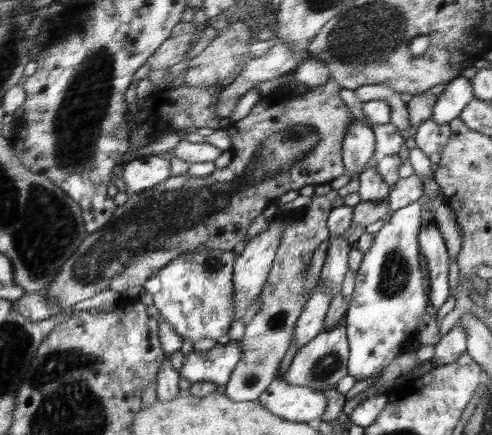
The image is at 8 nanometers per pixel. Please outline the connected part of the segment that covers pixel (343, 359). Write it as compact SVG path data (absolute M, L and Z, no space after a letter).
M344 320L338 326L326 327L317 338L306 346L302 346L294 355L291 365L286 373L284 380L286 383L310 387L315 391L324 390L326 387L336 388L337 382L349 375L347 362L349 359L349 344L346 336Z

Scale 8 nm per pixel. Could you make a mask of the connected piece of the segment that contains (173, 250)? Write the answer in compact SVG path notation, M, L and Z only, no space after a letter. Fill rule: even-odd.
M331 79L308 91L298 90L298 96L291 96L288 101L279 104L263 103L227 128L231 140L229 151L233 155L227 167L216 167L207 177L196 177L189 173L171 176L151 189L128 193L126 203L115 210L114 216L106 225L96 232L87 233L76 252L40 295L46 298L46 306L58 313L105 290L122 294L129 288L141 286L144 291L148 279L180 258L181 254L205 248L232 250L238 242L244 240L248 226L281 194L290 190L299 191L310 184L315 186L330 183L335 178L340 178L345 170L342 141L347 128L355 119L350 108L340 98L340 90L339 83Z

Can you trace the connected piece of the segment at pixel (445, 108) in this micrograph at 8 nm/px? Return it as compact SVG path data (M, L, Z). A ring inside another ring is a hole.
M462 76L455 77L446 83L445 89L432 107L431 119L440 124L450 124L459 118L474 97L471 80Z

